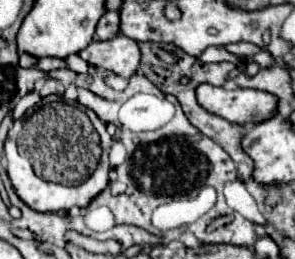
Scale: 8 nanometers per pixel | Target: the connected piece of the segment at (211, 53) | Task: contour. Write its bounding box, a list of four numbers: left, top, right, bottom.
[199,46,243,65]

